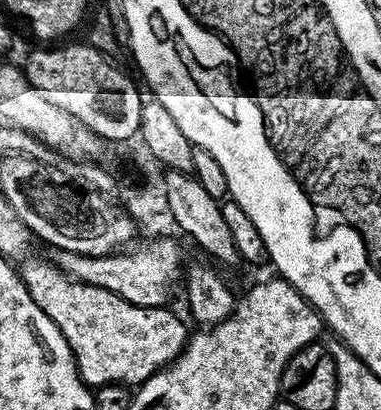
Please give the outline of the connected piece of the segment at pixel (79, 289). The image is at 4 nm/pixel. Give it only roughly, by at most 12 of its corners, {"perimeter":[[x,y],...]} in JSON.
{"perimeter":[[24,260],[89,386],[139,386],[188,343],[171,307]]}

